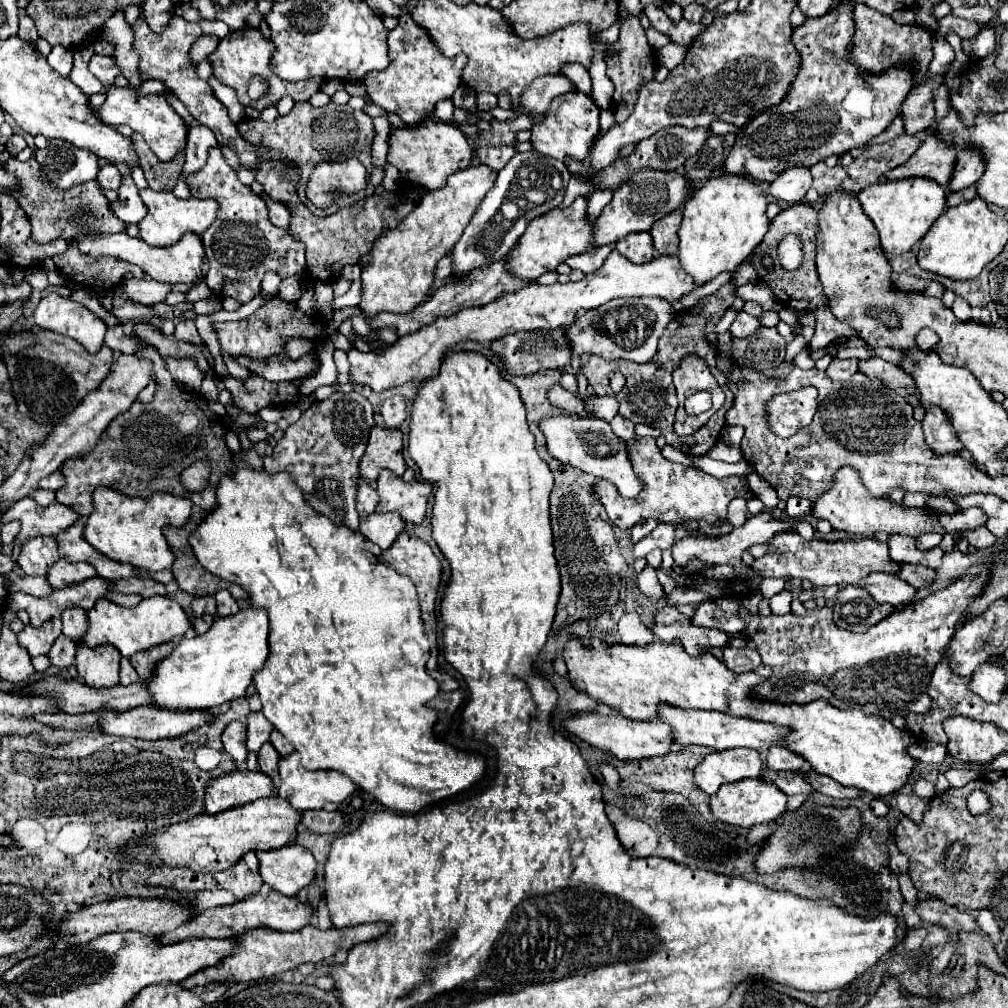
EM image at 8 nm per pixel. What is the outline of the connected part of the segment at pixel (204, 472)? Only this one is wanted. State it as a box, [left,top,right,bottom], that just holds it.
[182,462,210,492]

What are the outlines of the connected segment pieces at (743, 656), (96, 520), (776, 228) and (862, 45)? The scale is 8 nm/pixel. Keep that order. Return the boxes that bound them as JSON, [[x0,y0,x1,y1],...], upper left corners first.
[[724,648,762,674],[84,488,192,572],[754,204,818,258],[852,4,932,82]]

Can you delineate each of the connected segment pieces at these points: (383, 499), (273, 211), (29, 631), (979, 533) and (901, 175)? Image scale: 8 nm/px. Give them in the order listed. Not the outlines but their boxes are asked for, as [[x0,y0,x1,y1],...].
[[376,470,432,524],[268,200,290,232],[18,616,62,656],[962,528,996,548],[884,130,956,186]]

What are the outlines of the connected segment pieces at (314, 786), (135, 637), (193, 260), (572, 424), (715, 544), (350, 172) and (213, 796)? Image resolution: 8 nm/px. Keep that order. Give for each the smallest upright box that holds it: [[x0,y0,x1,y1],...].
[[278,752,356,810],[78,596,192,658],[78,232,204,284],[540,414,642,498],[672,512,794,584],[306,160,366,208],[206,772,274,814]]

